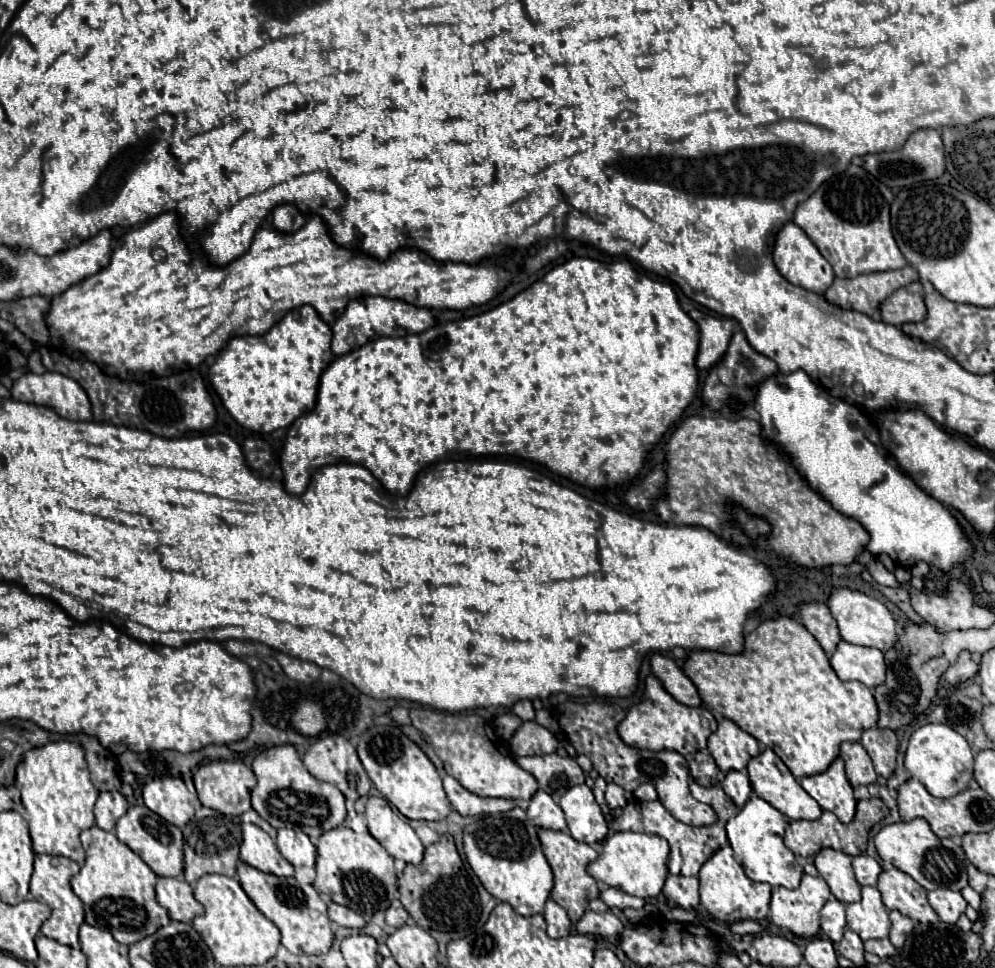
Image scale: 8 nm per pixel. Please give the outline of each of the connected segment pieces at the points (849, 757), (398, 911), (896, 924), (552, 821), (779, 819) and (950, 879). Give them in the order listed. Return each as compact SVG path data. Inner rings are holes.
M844 742L840 746L840 756L846 762L846 776L854 788L876 782L872 760L860 742Z
M390 906L386 910L386 924L399 928L400 926L406 924L410 918L408 912L403 907L392 907Z
M890 910L890 922L892 922L892 930L890 930L890 942L896 946L896 948L902 948L902 944L906 942L906 938L910 936L912 928L914 928L914 922L900 914L898 910Z
M538 790L532 796L532 800L530 800L528 808L526 808L526 814L540 828L550 828L550 830L564 830L566 828L562 808L544 790Z
M752 794L746 806L738 812L738 816L726 824L726 832L734 856L738 864L744 868L748 878L758 882L768 882L770 886L798 888L804 870L798 864L796 856L784 846L782 836L786 826L788 826L788 818L782 816L774 806L770 806L766 800L758 798L756 794Z
M922 818L884 826L874 836L874 844L884 862L890 862L898 870L912 876L926 892L938 888L950 888L954 892L960 892L968 886L968 874L966 874L968 860L964 850L958 844L954 844L950 838L934 836L928 822Z

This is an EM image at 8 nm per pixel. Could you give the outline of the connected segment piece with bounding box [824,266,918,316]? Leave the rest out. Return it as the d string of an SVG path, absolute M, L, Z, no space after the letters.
M912 266L888 272L860 274L850 280L836 278L834 284L826 290L824 298L840 308L850 308L868 316L878 312L878 306L898 288L908 286L918 280L918 272Z

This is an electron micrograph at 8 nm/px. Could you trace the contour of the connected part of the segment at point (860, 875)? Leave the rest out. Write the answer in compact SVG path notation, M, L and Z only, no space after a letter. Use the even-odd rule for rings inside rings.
M868 854L854 856L852 858L852 868L854 868L854 874L856 874L856 882L860 886L876 886L878 876L882 872L880 864L874 858L870 858Z

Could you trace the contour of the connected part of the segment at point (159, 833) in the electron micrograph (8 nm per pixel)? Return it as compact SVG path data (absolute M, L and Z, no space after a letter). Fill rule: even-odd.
M130 806L128 812L118 820L116 824L116 836L122 840L126 846L134 848L150 868L158 876L174 876L178 878L184 872L184 860L182 860L182 832L174 824L166 822L146 806Z

